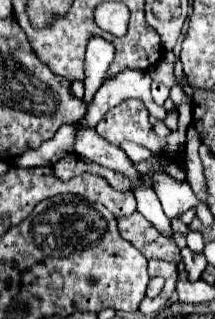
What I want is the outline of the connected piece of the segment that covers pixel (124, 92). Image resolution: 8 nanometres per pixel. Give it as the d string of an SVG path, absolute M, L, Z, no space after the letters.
M135 69L119 71L117 75L103 81L99 91L93 95L93 101L89 103L87 115L81 119L81 123L87 123L87 127L95 127L109 109L117 107L119 103L123 103L125 99L131 99L131 97L141 99L155 119L165 119L167 111L163 107L155 105L155 101L151 97L151 83L153 83L153 79L151 79L149 71L135 71Z

